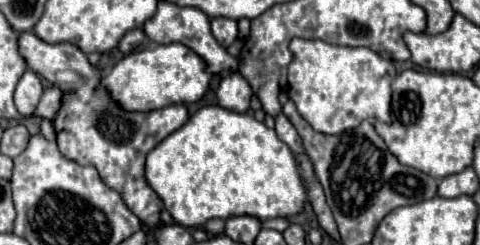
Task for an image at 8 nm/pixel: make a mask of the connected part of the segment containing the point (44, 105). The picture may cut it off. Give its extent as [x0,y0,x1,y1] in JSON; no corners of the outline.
[33,86,63,120]

